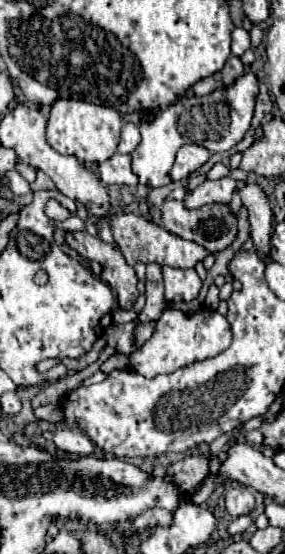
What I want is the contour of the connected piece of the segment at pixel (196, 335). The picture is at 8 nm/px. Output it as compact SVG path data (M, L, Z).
M202 308L196 314L182 314L178 310L166 310L156 322L156 330L152 338L130 356L130 366L134 372L154 378L158 374L174 372L176 368L184 368L188 364L196 364L196 360L208 360L230 346L232 332L230 324L216 310Z

